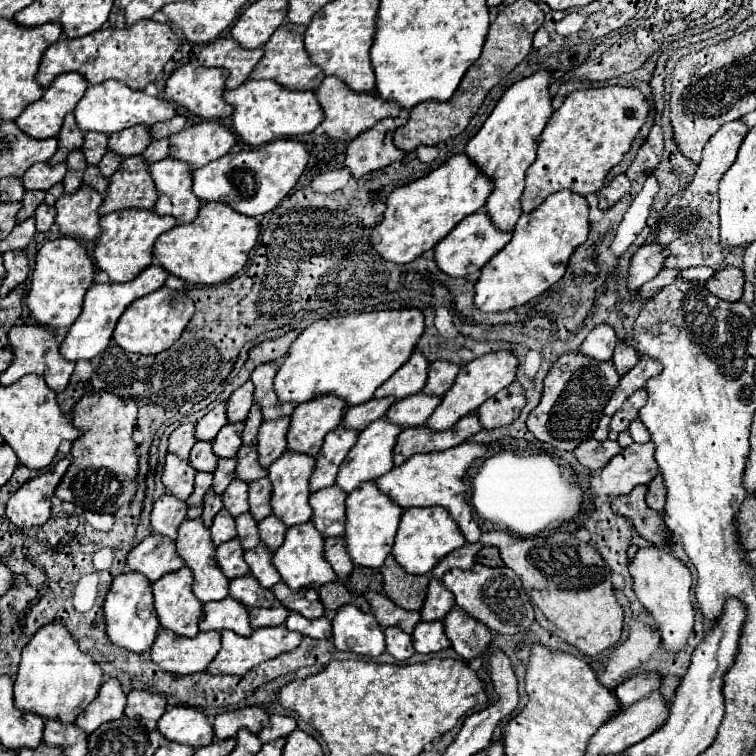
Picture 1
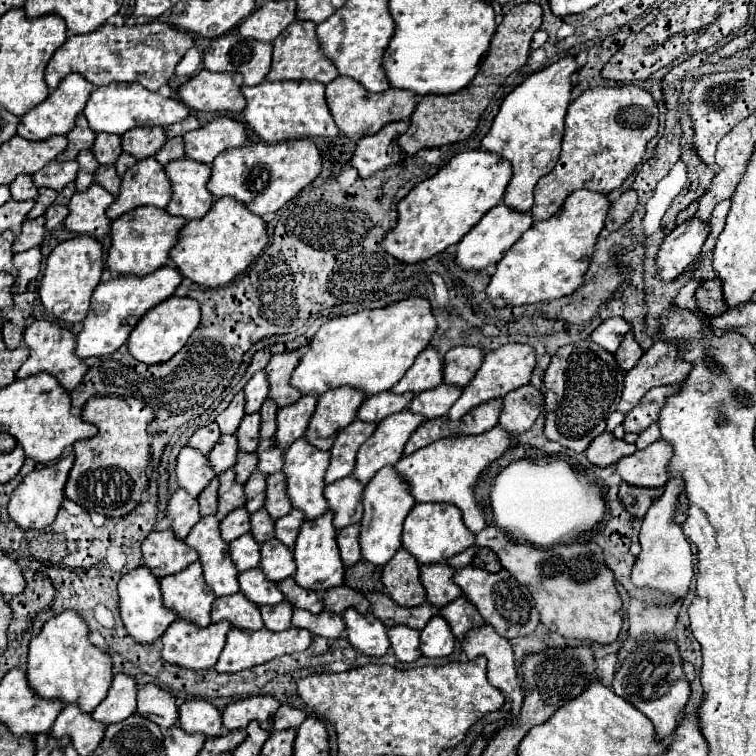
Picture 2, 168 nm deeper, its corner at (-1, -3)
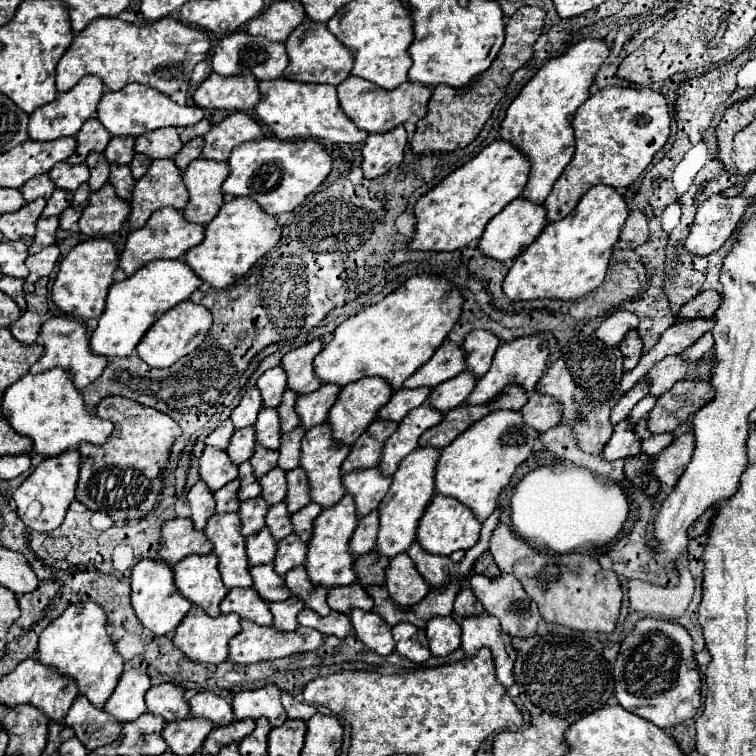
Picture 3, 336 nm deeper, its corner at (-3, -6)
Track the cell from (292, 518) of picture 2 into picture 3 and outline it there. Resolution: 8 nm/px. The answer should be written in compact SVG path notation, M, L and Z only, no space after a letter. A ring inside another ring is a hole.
M309 504L307 508L295 512L291 516L291 522L293 522L293 530L295 534L303 540L303 542L309 542L311 540L311 534L313 534L313 522L315 518L319 516L321 512L321 506L319 504Z

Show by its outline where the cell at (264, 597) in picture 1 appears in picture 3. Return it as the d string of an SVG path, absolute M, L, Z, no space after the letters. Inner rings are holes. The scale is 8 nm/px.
M259 564L251 568L253 588L267 600L267 602L283 602L291 596L289 588L285 586L285 578L279 576L273 564Z

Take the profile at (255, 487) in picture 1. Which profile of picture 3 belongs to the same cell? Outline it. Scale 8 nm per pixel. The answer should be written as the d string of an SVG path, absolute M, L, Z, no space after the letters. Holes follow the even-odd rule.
M295 468L287 472L287 508L289 514L295 514L297 510L305 508L311 498L309 498L309 480L307 480L307 472L303 468Z

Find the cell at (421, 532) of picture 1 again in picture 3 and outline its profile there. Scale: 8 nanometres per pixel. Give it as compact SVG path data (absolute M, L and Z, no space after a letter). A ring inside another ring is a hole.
M435 494L435 498L427 506L427 510L425 510L425 514L419 522L417 542L421 544L423 550L427 550L431 554L449 556L455 550L467 550L473 544L477 544L479 530L481 530L481 522L477 520L477 516L465 504L461 504L457 498Z

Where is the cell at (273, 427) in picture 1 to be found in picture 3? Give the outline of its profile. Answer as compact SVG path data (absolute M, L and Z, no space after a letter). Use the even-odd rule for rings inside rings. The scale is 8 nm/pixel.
M323 384L317 392L299 396L295 410L301 416L301 424L307 430L313 428L315 424L323 424L327 420L329 408L335 404L339 392L341 392L341 386L337 386L337 384Z

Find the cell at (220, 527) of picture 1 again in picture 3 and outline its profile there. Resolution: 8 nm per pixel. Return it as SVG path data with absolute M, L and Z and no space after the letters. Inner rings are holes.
M263 496L245 500L241 504L239 514L241 514L241 524L243 524L243 528L241 528L243 536L251 536L251 534L259 532L265 526L267 510L269 510L269 504L263 500Z

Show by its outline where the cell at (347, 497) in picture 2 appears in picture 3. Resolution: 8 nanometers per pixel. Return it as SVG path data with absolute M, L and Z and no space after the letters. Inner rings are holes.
M361 468L343 476L347 492L353 492L359 516L375 510L385 498L393 478L379 472L379 468Z

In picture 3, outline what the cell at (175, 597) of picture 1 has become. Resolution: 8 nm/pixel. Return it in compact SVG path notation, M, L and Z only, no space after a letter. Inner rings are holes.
M215 552L191 554L175 568L175 586L195 606L201 606L209 616L219 616L219 604L229 592L217 570Z

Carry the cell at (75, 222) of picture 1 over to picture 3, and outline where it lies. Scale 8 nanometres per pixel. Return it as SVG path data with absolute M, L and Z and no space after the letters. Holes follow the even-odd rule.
M111 184L91 192L89 206L79 218L79 228L87 236L109 236L129 218L129 204L115 194Z

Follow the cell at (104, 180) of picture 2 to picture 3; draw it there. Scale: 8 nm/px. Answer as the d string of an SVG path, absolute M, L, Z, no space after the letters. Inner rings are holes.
M111 164L111 176L109 182L117 188L117 194L131 202L131 194L133 194L133 186L135 186L135 178L129 170L129 166L121 166L121 164Z

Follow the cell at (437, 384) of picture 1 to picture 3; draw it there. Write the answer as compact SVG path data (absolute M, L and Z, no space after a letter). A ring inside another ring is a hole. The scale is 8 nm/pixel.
M473 330L465 336L463 348L467 354L467 370L481 378L489 368L493 354L499 346L499 338L489 330Z

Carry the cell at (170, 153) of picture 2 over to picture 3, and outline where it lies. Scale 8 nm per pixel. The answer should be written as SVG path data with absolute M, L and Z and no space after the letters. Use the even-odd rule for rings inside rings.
M195 138L195 140L187 142L187 144L183 146L183 150L173 158L175 164L177 164L177 168L179 168L179 170L185 170L185 168L189 166L189 162L197 160L197 158L201 156L201 152L203 152L203 146L205 146L205 140L203 140L203 138Z

